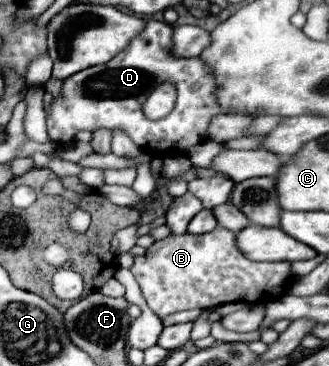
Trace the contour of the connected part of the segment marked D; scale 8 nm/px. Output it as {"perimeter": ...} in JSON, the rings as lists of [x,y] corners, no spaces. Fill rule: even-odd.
{"perimeter":[[[147,21],[147,27],[137,35],[131,45],[115,59],[103,65],[83,69],[63,81],[63,97],[55,99],[47,111],[49,137],[57,145],[71,143],[77,131],[95,129],[123,129],[135,145],[153,153],[179,153],[185,155],[193,145],[207,139],[209,121],[215,115],[223,115],[225,109],[215,99],[215,75],[199,59],[179,59],[171,55],[173,27],[161,21]],[[159,83],[173,83],[177,89],[175,109],[159,121],[151,121],[143,115],[143,103],[151,89]]]}

